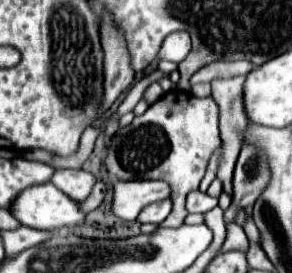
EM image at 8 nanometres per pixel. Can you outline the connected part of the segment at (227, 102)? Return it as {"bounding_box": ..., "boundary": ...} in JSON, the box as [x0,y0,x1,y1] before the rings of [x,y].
{"bounding_box":[213,76,249,194],"boundary":[[[243,76],[231,80],[213,80],[213,98],[219,104],[219,132],[221,132],[221,158],[217,178],[223,184],[223,190],[233,194],[233,166],[243,144],[243,136],[249,120],[241,106],[241,86]]]}

